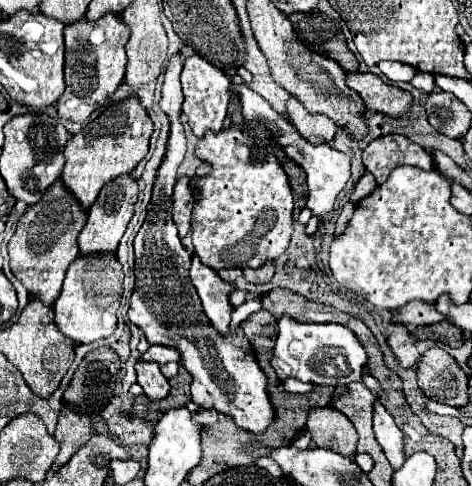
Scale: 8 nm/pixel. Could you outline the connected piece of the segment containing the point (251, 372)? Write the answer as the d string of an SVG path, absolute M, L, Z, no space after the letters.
M181 51L171 57L165 73L165 83L161 89L163 97L159 105L171 119L171 137L167 157L159 167L153 197L147 207L147 219L135 237L135 291L131 295L129 319L131 323L143 329L151 345L167 345L179 351L181 355L179 363L193 377L191 381L193 403L197 403L199 407L215 407L219 413L231 415L239 427L251 433L263 433L265 427L273 423L275 411L265 391L267 377L255 361L255 349L243 335L241 327L237 327L237 331L221 335L209 323L197 297L197 291L189 281L191 257L181 245L177 227L171 219L173 185L177 181L177 167L185 155L185 135L183 125L179 121L183 105L179 75L185 63L185 55L187 51Z

